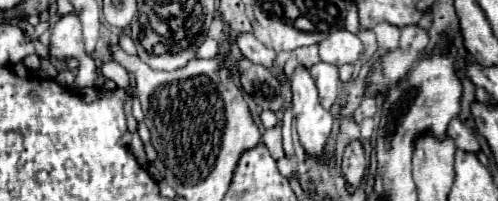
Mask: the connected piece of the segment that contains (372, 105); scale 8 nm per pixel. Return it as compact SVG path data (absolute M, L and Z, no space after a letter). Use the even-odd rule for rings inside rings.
M366 95L366 97L362 99L362 103L358 105L358 109L354 111L354 121L356 121L356 123L360 123L360 121L362 121L362 119L366 119L366 117L374 117L376 109L378 109L376 99L374 99L372 95Z

